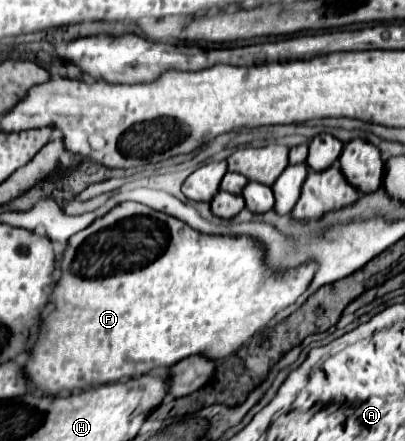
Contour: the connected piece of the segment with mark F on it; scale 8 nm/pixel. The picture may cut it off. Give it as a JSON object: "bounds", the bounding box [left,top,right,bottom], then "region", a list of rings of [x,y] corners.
{"bounds":[24,203,314,395],"region":[[[122,203],[122,205],[114,207],[108,215],[96,219],[84,231],[70,237],[70,241],[68,241],[68,245],[62,253],[62,259],[58,261],[56,271],[58,271],[60,279],[54,283],[54,289],[52,289],[54,311],[40,321],[38,337],[30,347],[30,359],[24,363],[24,371],[26,371],[24,375],[30,379],[30,385],[34,385],[34,389],[44,391],[46,395],[68,395],[74,389],[86,389],[88,385],[104,385],[104,383],[114,383],[114,381],[120,381],[120,379],[130,379],[134,375],[138,377],[138,375],[144,375],[148,371],[164,371],[164,367],[168,369],[176,361],[186,359],[190,355],[204,355],[204,357],[210,357],[210,359],[228,357],[236,349],[240,349],[244,343],[248,343],[250,337],[264,323],[268,323],[280,309],[292,305],[296,301],[296,297],[306,291],[306,287],[308,287],[308,283],[312,281],[312,275],[314,275],[314,263],[308,261],[308,263],[300,265],[298,269],[272,273],[264,263],[264,249],[260,249],[258,243],[248,239],[248,237],[204,235],[204,233],[198,233],[198,231],[190,229],[182,221],[178,221],[178,219],[166,215],[166,213],[154,211],[146,205]]]}

